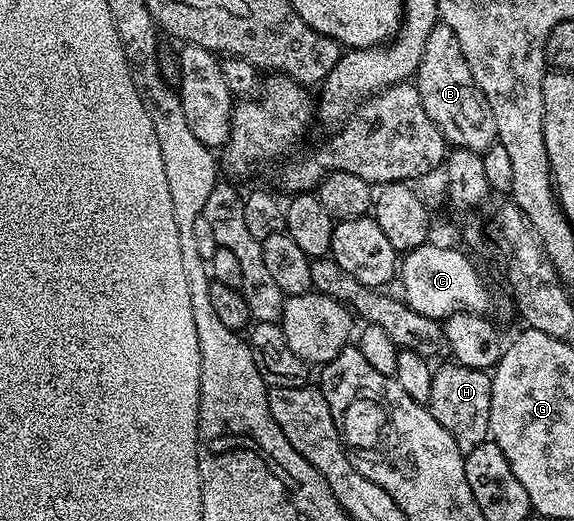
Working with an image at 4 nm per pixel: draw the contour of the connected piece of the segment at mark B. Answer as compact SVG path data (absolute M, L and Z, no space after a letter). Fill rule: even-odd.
M438 22L434 30L430 30L430 38L426 38L426 50L422 54L414 83L422 98L422 106L426 106L426 114L430 114L430 122L436 124L447 145L483 154L490 145L497 143L494 110L490 110L490 102L486 102L478 82L474 82L474 74L470 74L470 62L466 62L466 54L462 54L462 46L458 46L458 38L454 38L454 30L450 30L450 26Z

